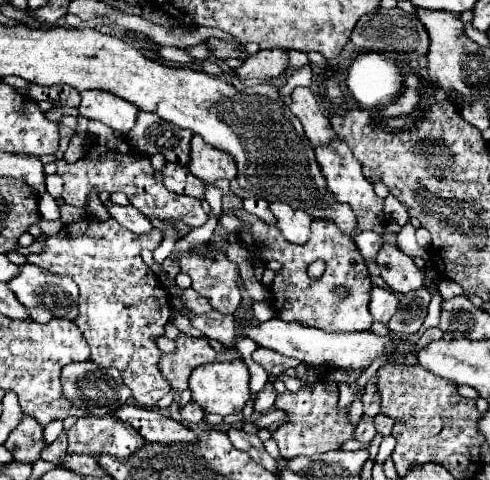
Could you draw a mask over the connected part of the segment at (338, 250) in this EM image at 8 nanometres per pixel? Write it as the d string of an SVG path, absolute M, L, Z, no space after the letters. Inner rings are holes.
M237 210L237 218L243 220L245 228L241 230L241 238L247 248L257 246L275 246L279 250L279 260L283 268L277 272L271 292L275 296L275 310L281 320L293 320L299 324L307 324L311 328L321 328L327 332L365 332L373 324L373 316L369 312L369 296L371 296L371 280L365 266L363 256L359 254L353 238L345 236L331 220L315 220L311 224L311 240L309 244L291 244L279 232L279 228L271 228L271 224L263 224L257 216L251 216L243 210ZM315 260L323 260L327 264L325 274L319 280L311 280L307 276L307 266ZM337 286L349 288L347 298L339 298L333 290Z

